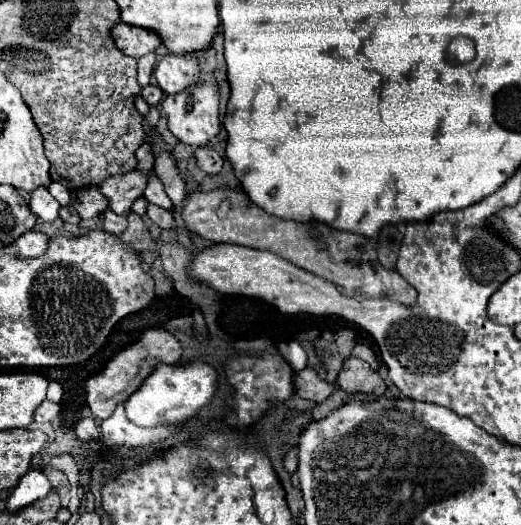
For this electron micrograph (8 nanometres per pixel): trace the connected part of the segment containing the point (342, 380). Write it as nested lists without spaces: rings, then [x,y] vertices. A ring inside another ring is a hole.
[[[347,358],[335,378],[335,384],[349,394],[375,394],[381,396],[385,392],[385,382],[381,376],[363,360]]]

